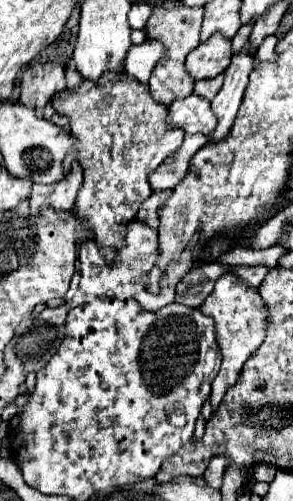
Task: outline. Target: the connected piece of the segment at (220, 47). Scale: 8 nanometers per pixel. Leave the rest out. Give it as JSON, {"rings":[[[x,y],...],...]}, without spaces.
{"rings":[[[215,33],[209,41],[199,43],[187,55],[187,69],[193,79],[213,79],[229,67],[231,61],[231,39]]]}

